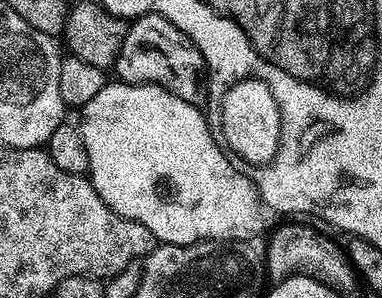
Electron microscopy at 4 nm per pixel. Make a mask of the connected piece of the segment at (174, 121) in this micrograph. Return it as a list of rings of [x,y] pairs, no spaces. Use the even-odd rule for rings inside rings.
[[[110,81],[102,89],[102,93],[96,94],[79,112],[78,126],[82,133],[82,141],[86,141],[86,154],[90,156],[87,178],[92,180],[98,197],[102,197],[104,204],[114,209],[114,213],[118,213],[123,219],[133,219],[146,225],[146,229],[150,229],[150,233],[154,233],[154,237],[161,244],[173,243],[181,247],[201,241],[244,241],[260,223],[260,211],[262,212],[260,194],[256,192],[256,187],[247,174],[235,167],[237,164],[229,158],[225,148],[221,144],[221,148],[216,144],[216,139],[212,136],[212,131],[208,128],[208,123],[204,120],[204,115],[200,110],[197,104],[182,101],[182,97],[170,93],[165,87],[157,87],[154,83]]]

